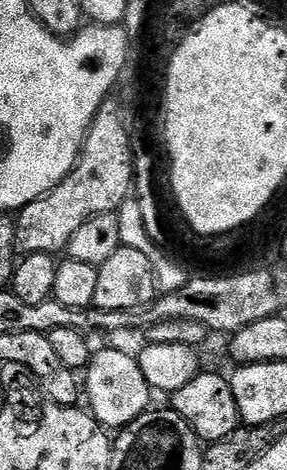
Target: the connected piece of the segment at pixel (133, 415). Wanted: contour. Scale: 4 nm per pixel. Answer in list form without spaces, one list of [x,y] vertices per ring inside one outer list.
[[[106,346],[103,350],[93,353],[92,360],[85,369],[84,392],[88,396],[91,415],[105,429],[122,430],[128,424],[149,409],[152,391],[145,375],[142,374],[139,359],[127,356]]]

